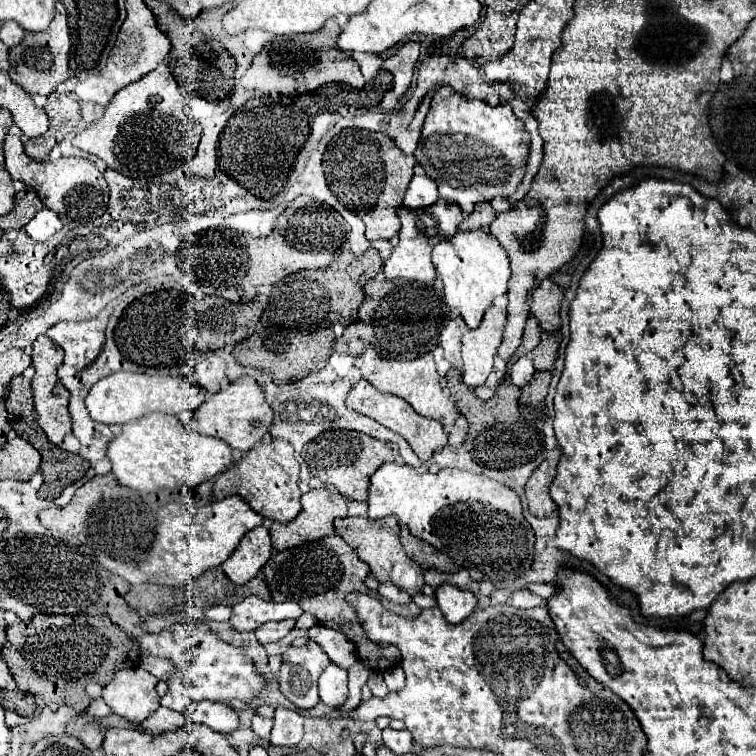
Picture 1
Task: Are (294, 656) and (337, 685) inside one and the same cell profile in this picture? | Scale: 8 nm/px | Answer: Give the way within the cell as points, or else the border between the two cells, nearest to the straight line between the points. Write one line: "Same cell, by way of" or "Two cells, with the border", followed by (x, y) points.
Two cells, with the border (320, 701), (320, 697), (318, 694), (318, 680), (321, 676), (321, 673), (327, 668), (327, 665), (330, 665), (330, 663)

